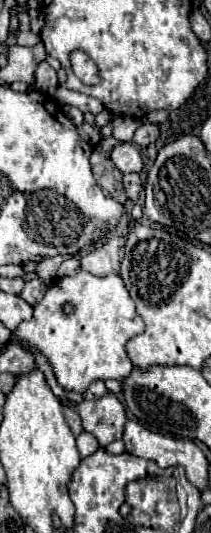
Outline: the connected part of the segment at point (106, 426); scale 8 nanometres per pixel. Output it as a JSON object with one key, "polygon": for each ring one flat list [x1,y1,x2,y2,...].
{"polygon":[[105,395,99,401,83,401,75,407,83,419,83,429,93,433,101,447,123,437,125,429,125,407,113,395]]}

